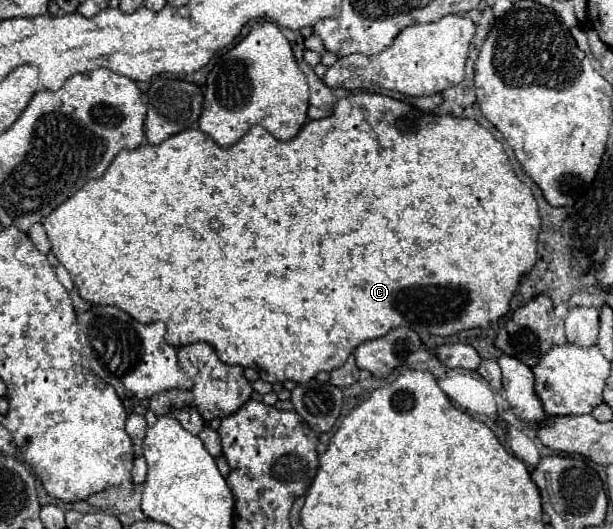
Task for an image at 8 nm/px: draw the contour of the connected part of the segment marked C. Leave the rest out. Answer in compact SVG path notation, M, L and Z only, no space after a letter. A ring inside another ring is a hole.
M357 93L341 99L331 117L309 121L291 141L277 141L261 125L253 125L235 145L221 147L201 127L189 127L159 145L145 143L135 149L121 149L101 177L87 181L43 221L53 255L69 271L81 299L119 307L145 325L161 319L167 325L165 339L169 345L209 343L223 363L255 367L261 371L261 379L271 384L285 380L307 383L321 371L343 367L359 343L381 337L399 325L419 335L448 337L461 329L497 323L510 310L509 299L519 275L529 271L537 259L539 225L531 189L515 177L503 145L485 127L473 119L423 113L379 93Z

